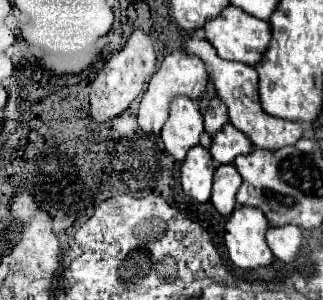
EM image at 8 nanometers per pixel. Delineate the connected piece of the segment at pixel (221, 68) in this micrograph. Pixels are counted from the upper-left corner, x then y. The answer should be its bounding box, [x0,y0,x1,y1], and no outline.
[182,33,302,149]

